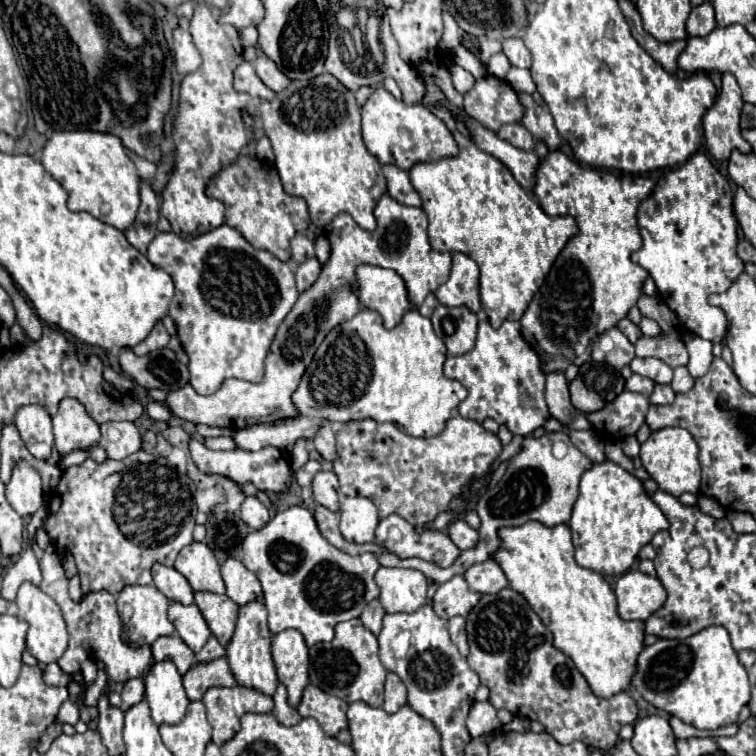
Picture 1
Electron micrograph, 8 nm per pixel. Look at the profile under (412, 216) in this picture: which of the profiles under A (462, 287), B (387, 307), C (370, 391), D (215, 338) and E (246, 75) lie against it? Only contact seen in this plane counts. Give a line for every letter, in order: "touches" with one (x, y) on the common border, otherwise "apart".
A: touches (448, 275)
B: touches (380, 267)
C: touches (313, 358)
D: touches (264, 360)
E: apart

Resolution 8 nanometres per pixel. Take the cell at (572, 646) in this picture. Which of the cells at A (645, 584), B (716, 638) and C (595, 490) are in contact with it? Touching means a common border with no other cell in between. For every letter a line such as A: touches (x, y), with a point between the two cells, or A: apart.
A: touches (618, 611)
B: touches (635, 668)
C: touches (575, 558)

